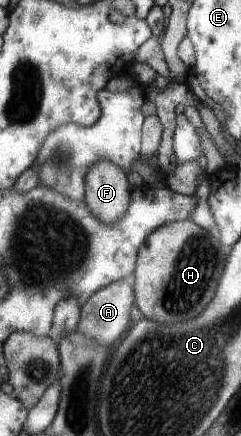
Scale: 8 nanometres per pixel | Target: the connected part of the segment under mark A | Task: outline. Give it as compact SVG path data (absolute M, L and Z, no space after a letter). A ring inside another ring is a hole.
M124 279L99 289L81 306L81 321L75 331L108 346L118 343L130 326L134 294L132 284Z

